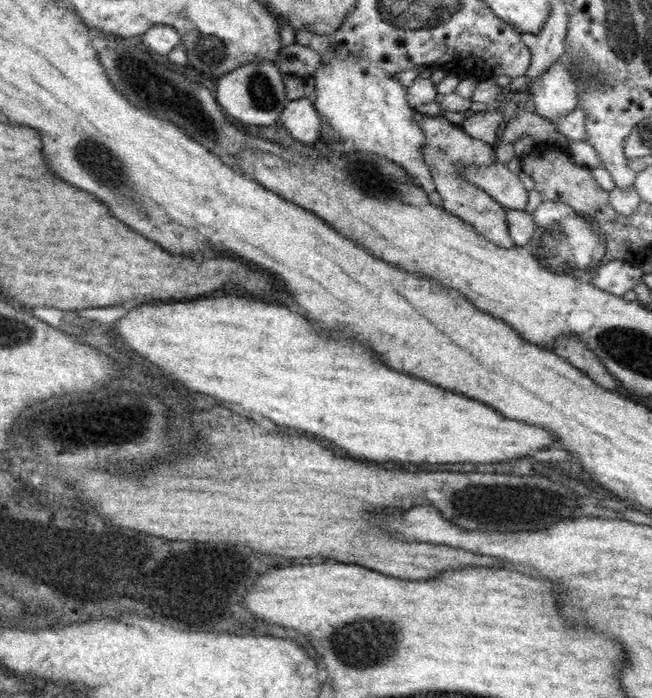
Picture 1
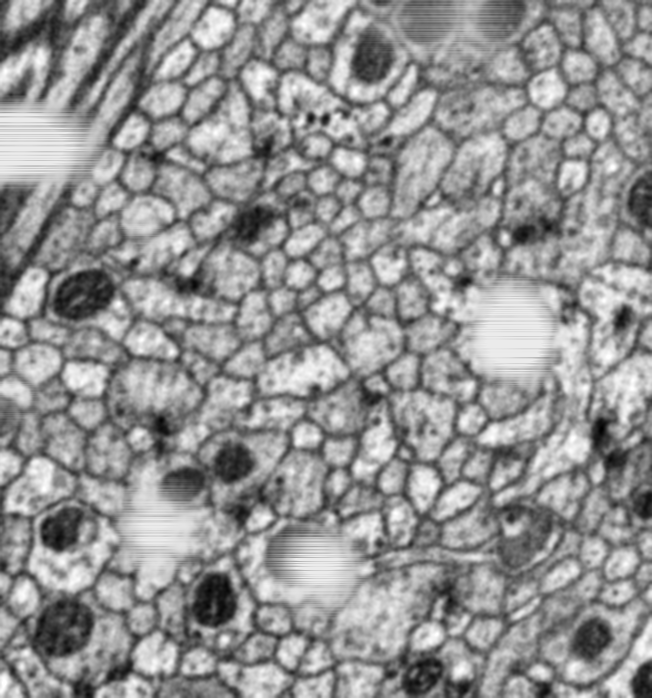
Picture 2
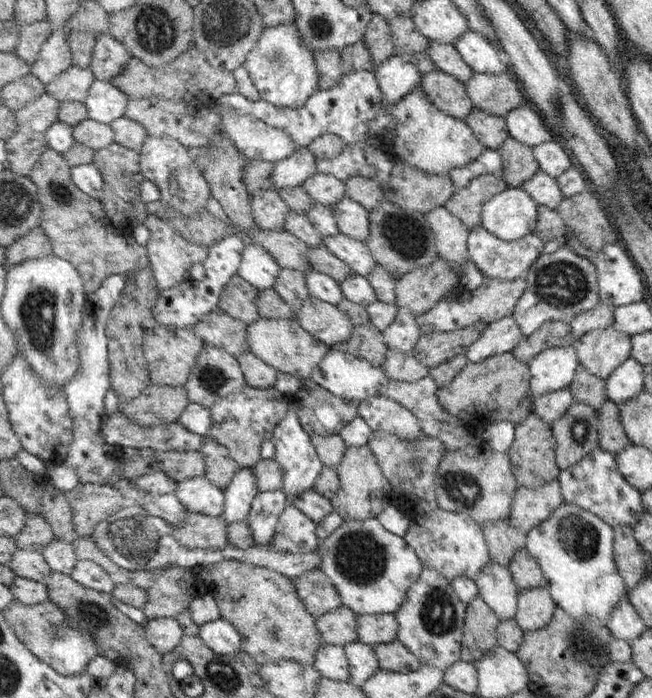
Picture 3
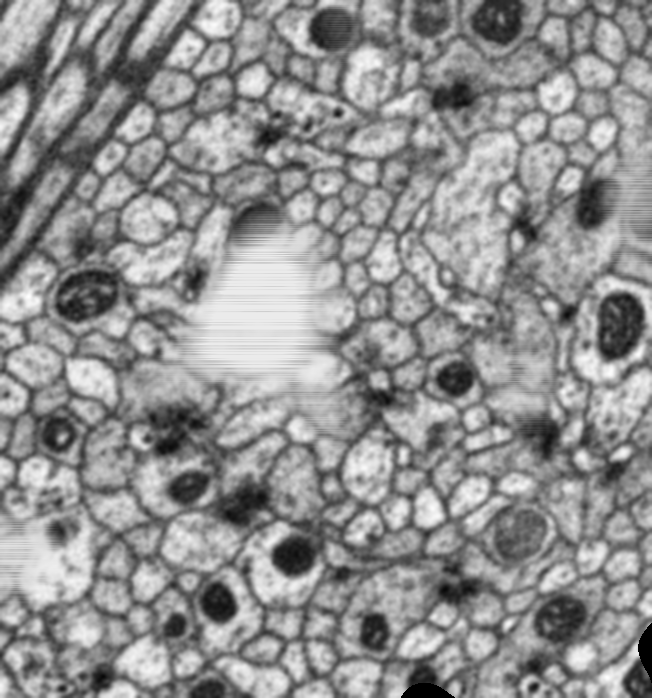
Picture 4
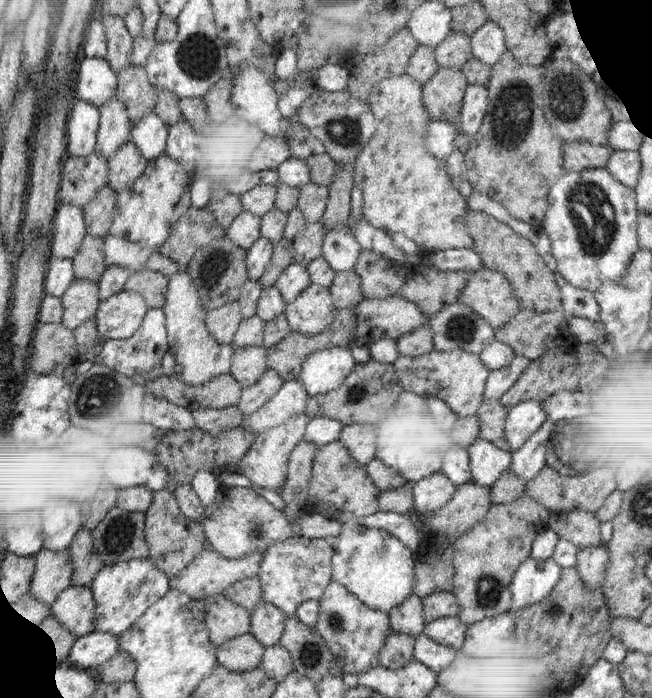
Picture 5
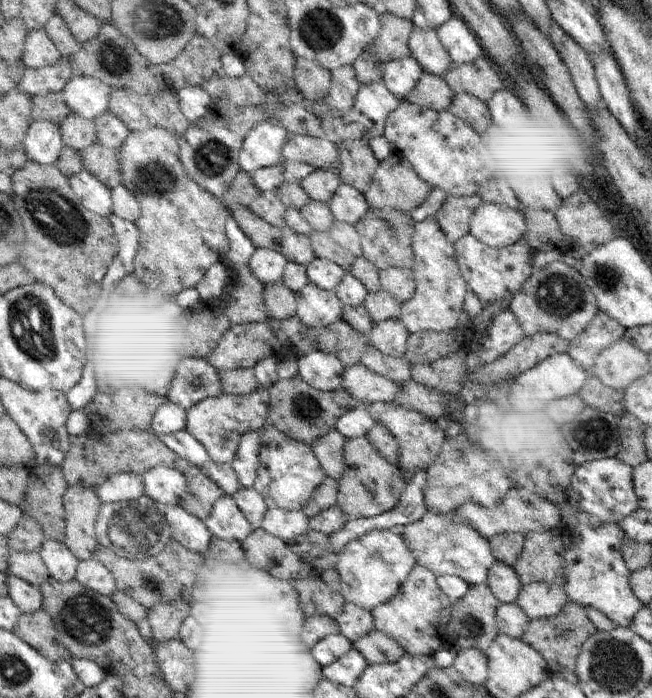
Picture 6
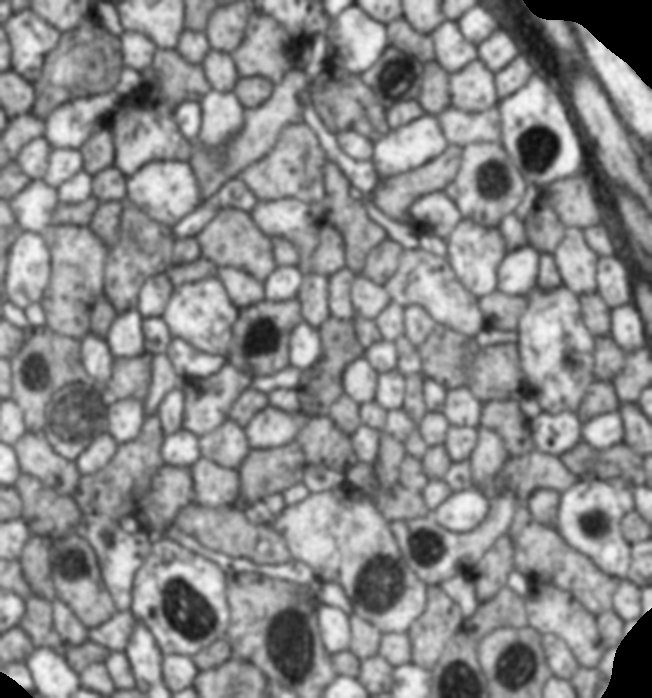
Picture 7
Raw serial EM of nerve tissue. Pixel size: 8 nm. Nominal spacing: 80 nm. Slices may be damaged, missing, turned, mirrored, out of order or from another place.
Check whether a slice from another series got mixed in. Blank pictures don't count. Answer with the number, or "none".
1

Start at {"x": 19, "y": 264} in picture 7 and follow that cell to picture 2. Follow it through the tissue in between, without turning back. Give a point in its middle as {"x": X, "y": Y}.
{"x": 429, "y": 636}

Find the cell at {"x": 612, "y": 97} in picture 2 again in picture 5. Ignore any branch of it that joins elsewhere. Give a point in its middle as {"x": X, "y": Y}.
{"x": 524, "y": 33}

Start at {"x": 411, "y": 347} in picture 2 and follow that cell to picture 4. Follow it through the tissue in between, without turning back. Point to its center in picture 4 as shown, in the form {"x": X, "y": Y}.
{"x": 439, "y": 332}

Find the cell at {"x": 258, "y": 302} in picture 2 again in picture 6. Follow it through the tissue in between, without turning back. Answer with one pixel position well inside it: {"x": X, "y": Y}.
{"x": 389, "y": 337}

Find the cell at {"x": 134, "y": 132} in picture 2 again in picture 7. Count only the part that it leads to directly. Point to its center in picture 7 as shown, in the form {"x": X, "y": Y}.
{"x": 626, "y": 329}

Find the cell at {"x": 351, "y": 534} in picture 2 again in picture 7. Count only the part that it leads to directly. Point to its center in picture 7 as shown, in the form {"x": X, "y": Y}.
{"x": 154, "y": 292}

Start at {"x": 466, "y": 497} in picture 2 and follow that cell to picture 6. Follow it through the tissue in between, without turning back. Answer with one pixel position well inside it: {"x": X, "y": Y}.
{"x": 166, "y": 486}

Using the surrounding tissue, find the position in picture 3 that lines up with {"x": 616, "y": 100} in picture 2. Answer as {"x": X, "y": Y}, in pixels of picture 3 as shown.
{"x": 43, "y": 113}

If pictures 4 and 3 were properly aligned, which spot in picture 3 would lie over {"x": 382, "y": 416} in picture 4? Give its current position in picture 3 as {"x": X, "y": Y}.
{"x": 286, "y": 413}

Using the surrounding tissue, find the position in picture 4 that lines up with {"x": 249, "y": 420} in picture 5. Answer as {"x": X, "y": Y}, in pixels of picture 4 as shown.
{"x": 241, "y": 384}

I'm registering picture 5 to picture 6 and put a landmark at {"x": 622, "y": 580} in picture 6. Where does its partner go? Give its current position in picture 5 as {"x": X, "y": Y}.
{"x": 150, "y": 680}

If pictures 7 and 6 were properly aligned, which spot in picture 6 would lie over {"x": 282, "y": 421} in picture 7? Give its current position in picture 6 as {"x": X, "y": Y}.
{"x": 241, "y": 348}

